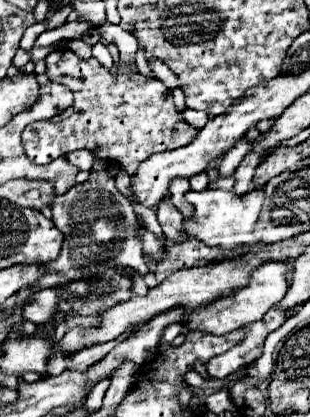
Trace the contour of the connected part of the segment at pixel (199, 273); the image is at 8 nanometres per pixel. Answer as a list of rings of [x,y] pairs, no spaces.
[[[243,258],[239,260],[223,260],[223,262],[211,262],[207,266],[197,266],[197,268],[189,268],[189,270],[179,270],[175,274],[171,274],[163,284],[155,286],[149,290],[147,296],[135,296],[127,302],[121,302],[117,306],[113,306],[111,310],[105,310],[101,312],[101,326],[99,328],[73,328],[69,330],[63,340],[59,342],[59,348],[65,356],[77,352],[77,350],[83,350],[83,348],[89,348],[89,346],[95,346],[95,344],[103,344],[103,342],[109,342],[113,338],[117,338],[119,334],[123,334],[131,324],[133,326],[141,326],[145,324],[147,320],[151,320],[153,316],[161,314],[161,312],[167,312],[175,306],[181,306],[185,310],[195,310],[199,306],[205,306],[205,304],[211,304],[213,300],[221,298],[221,296],[227,296],[229,292],[233,292],[237,286],[243,286],[247,284],[253,268],[257,268],[261,264],[261,260],[253,258],[249,262],[245,262]]]

